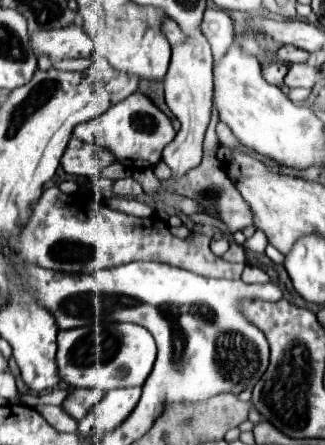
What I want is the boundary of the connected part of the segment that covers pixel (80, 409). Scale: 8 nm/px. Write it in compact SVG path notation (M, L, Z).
M76 387L76 389L72 389L68 393L68 397L62 401L60 407L68 415L72 415L76 421L80 421L88 413L88 409L92 405L96 405L102 397L104 397L104 391L98 391L98 389L78 389Z

